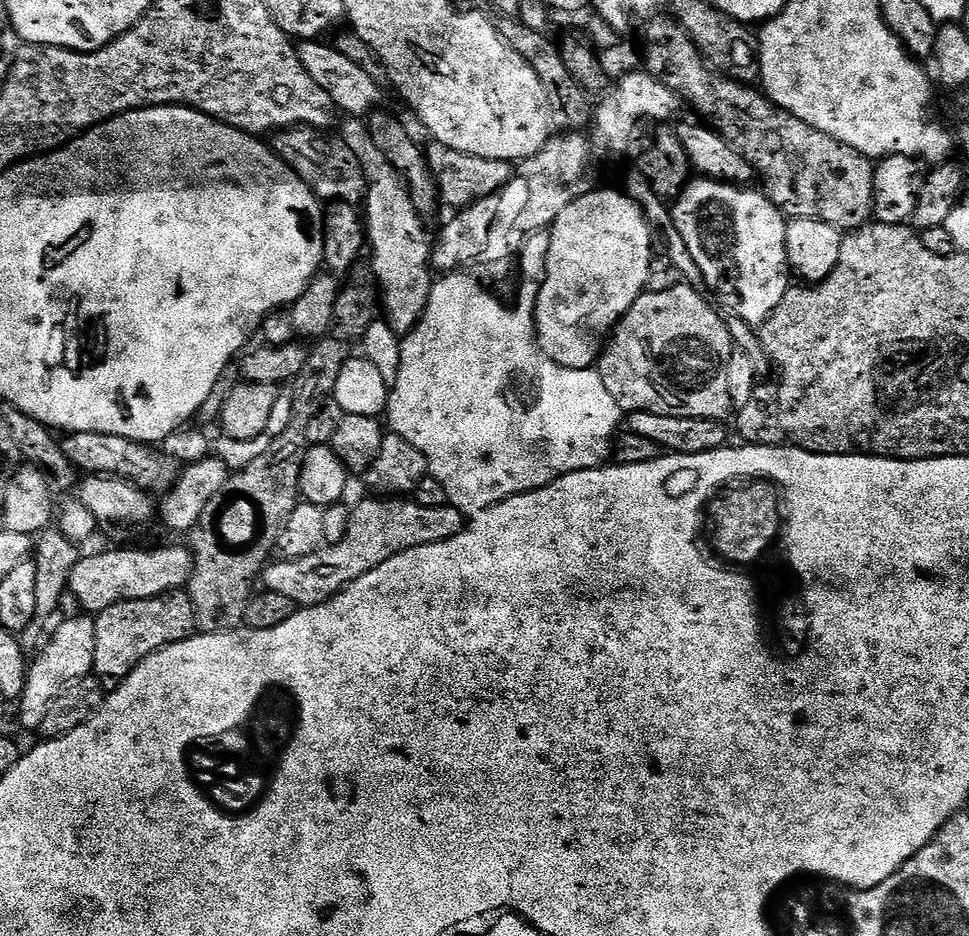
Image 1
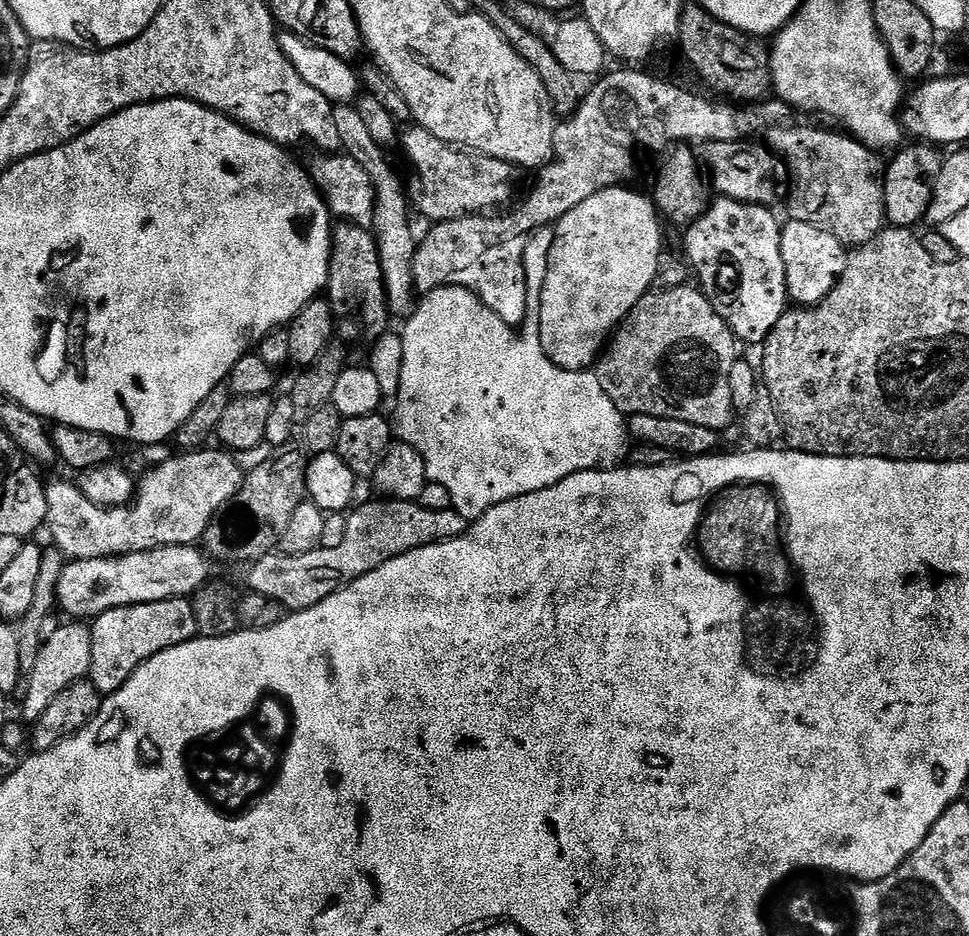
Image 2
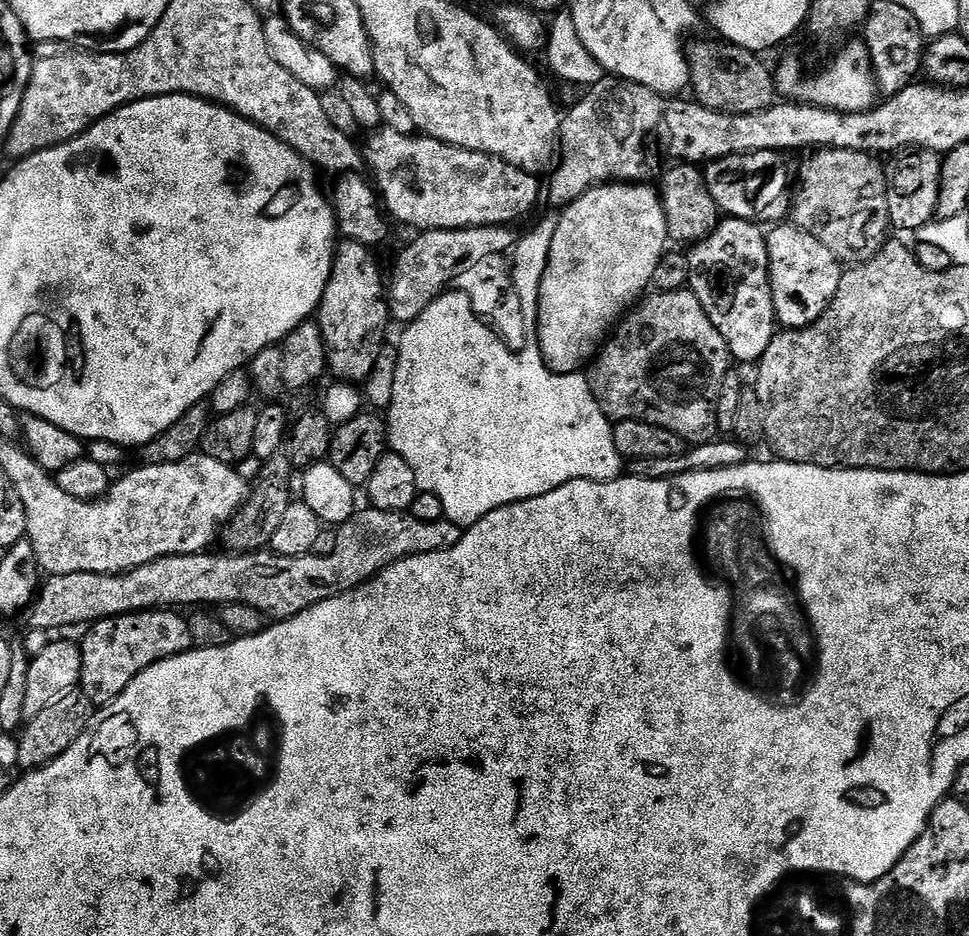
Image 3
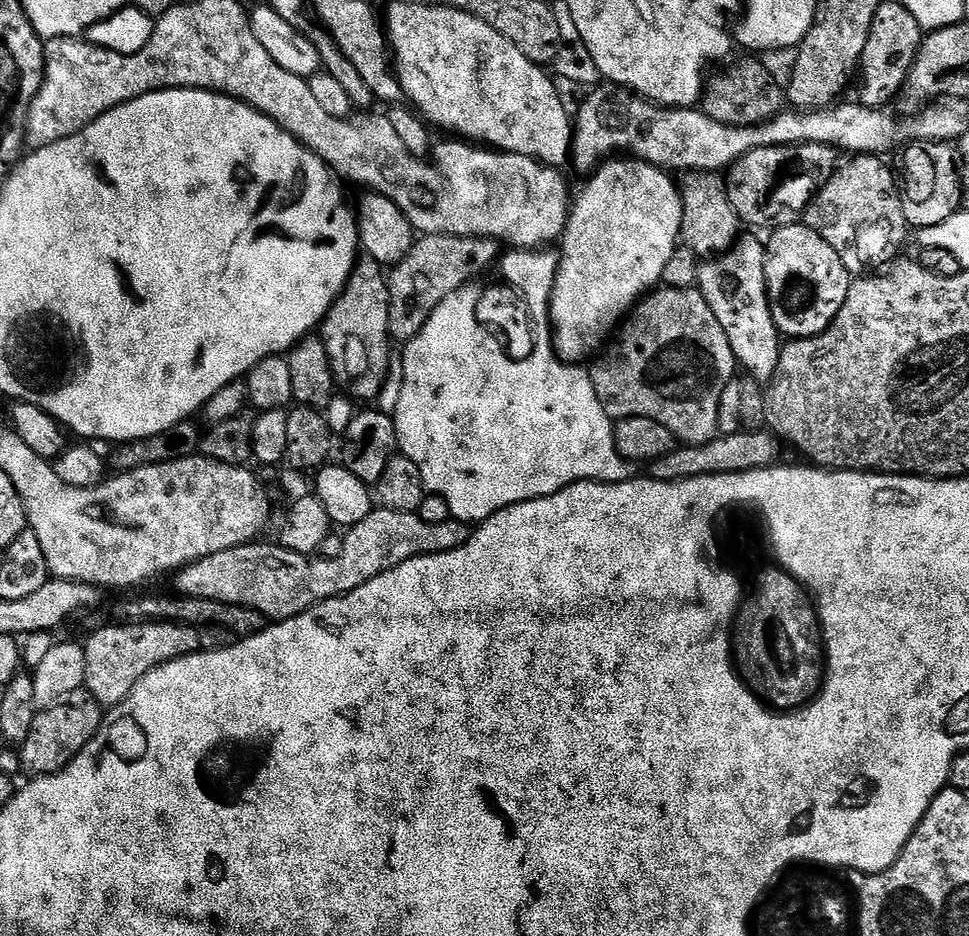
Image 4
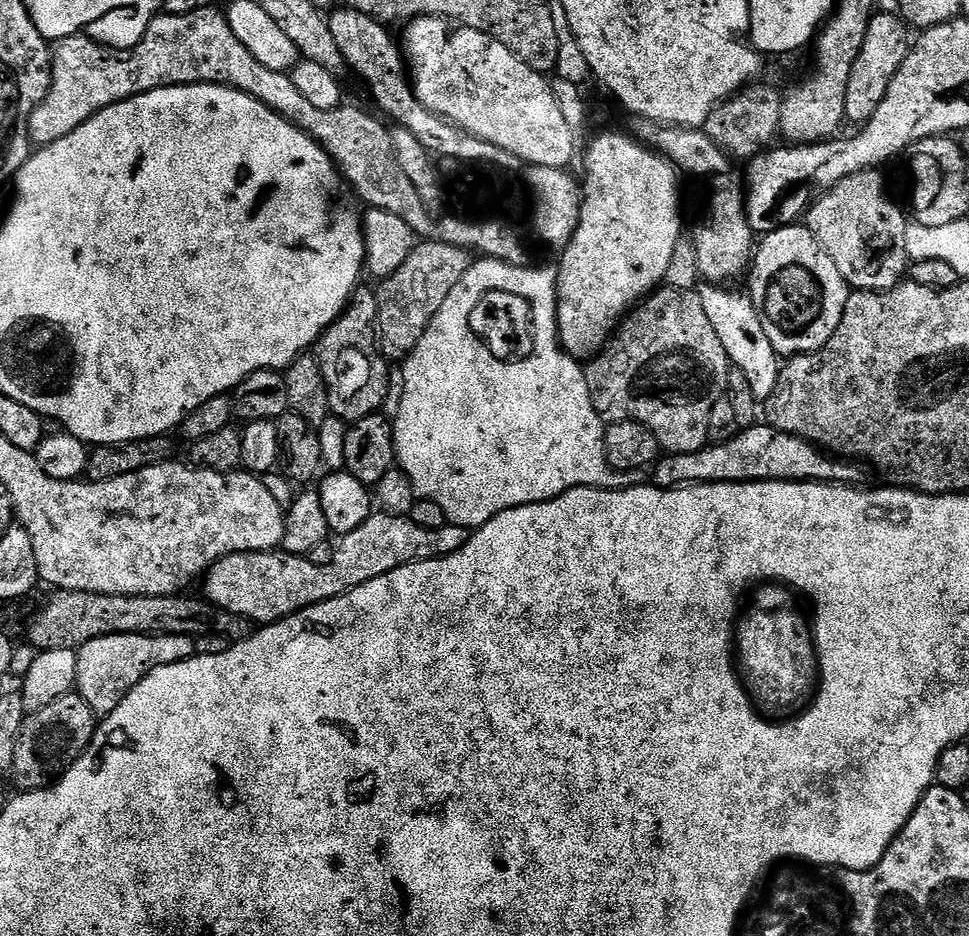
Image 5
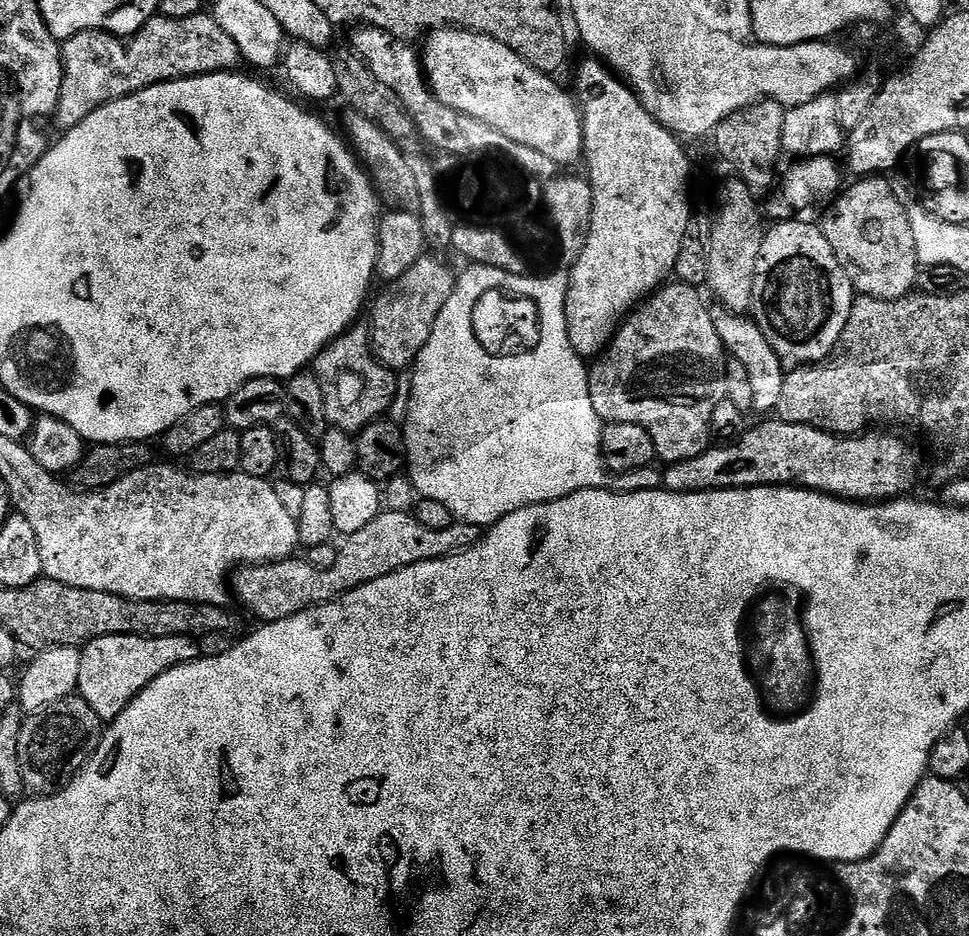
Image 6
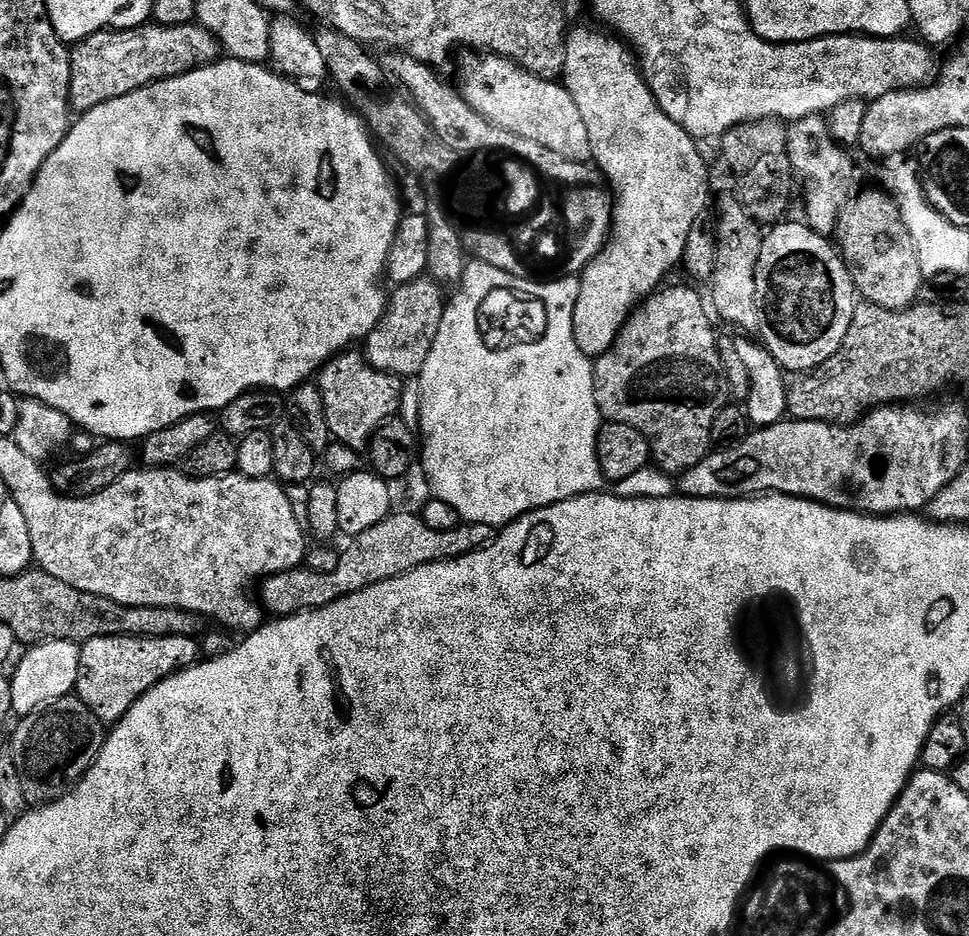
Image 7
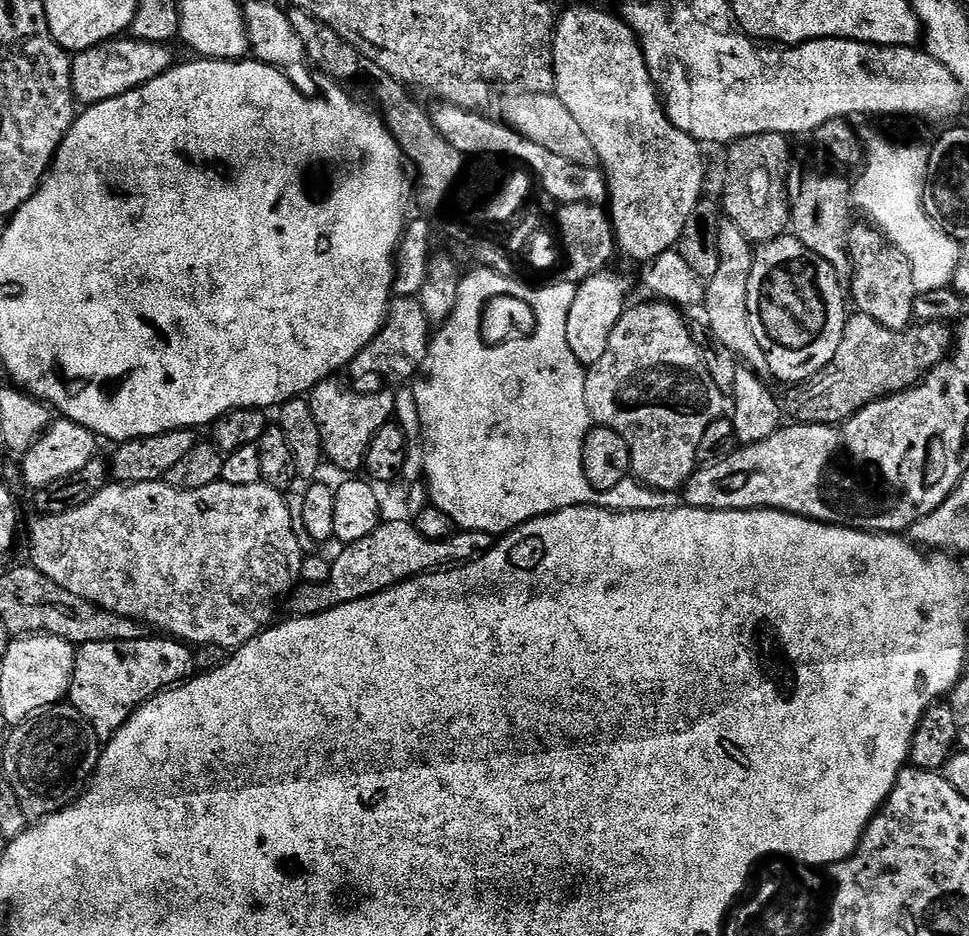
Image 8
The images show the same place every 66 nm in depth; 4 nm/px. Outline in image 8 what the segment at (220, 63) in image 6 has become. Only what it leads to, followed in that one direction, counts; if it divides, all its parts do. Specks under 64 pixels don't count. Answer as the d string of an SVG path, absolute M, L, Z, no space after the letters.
M117 38L105 40L102 44L77 52L71 57L72 93L84 106L101 104L110 98L118 98L169 72L174 66L171 50L172 48L167 44L155 44L135 38Z

